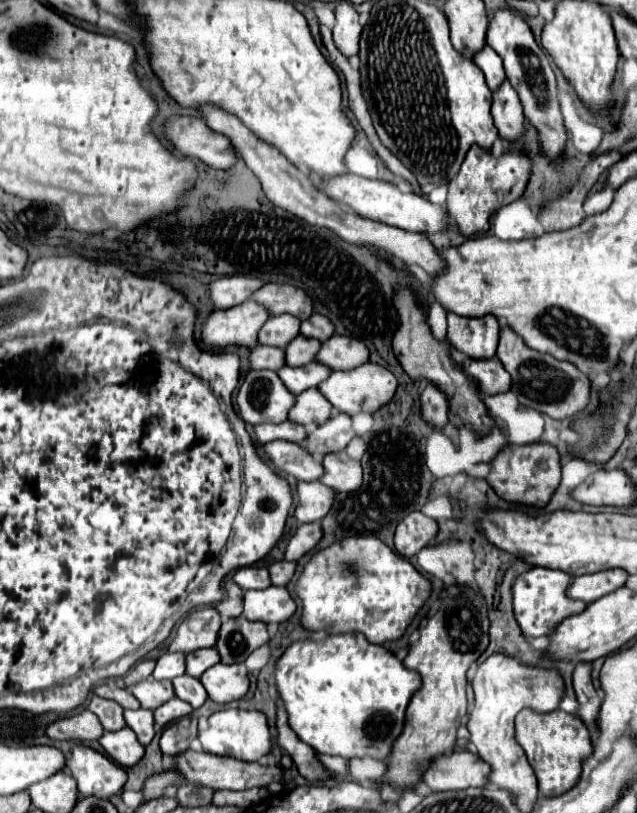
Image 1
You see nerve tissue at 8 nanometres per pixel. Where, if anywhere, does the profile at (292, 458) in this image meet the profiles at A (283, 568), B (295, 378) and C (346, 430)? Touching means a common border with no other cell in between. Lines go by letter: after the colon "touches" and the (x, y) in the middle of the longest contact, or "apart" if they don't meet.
A: apart
B: apart
C: touches (311, 454)

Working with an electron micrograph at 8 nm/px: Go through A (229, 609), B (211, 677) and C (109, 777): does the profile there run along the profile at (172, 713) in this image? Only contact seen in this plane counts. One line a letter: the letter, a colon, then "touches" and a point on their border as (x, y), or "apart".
A: apart
B: apart
C: apart

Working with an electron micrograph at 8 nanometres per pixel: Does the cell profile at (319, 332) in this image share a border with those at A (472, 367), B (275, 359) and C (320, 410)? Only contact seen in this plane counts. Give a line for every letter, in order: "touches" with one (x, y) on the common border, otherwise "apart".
A: apart
B: apart
C: apart

